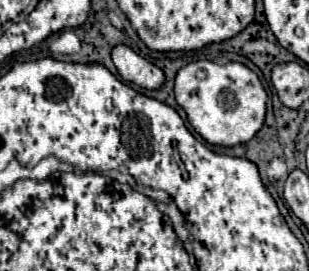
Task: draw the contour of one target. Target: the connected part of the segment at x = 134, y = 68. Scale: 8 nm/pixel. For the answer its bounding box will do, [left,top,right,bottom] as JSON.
[111,44,163,90]

